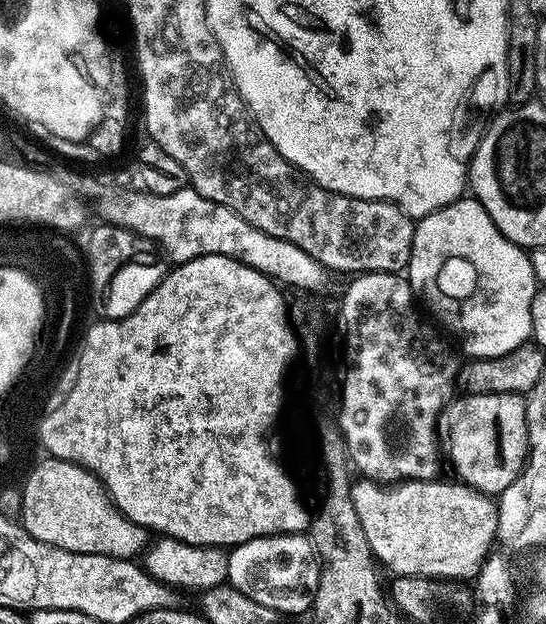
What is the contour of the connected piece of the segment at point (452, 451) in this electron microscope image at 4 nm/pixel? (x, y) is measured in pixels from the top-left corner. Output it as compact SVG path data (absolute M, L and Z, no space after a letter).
M488 393L487 395L475 395L467 396L465 394L456 396L452 398L448 404L444 406L441 410L440 415L437 417L437 437L438 437L438 446L442 451L442 454L445 454L449 457L449 461L458 477L456 477L462 484L471 486L475 490L483 493L485 496L499 497L503 490L506 490L507 487L511 485L518 477L522 471L522 467L525 465L525 460L528 457L529 453L529 426L526 423L526 415L523 411L517 411L514 413L511 410L516 401L512 394L509 393Z

